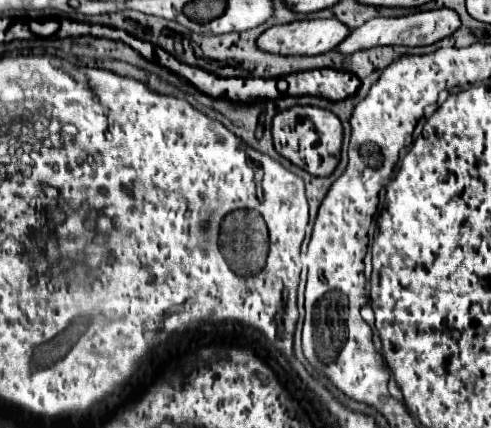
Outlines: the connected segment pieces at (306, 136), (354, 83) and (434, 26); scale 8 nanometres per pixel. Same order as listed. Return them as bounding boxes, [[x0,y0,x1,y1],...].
[[272,105,342,177],[320,69,360,101],[340,9,460,55]]

